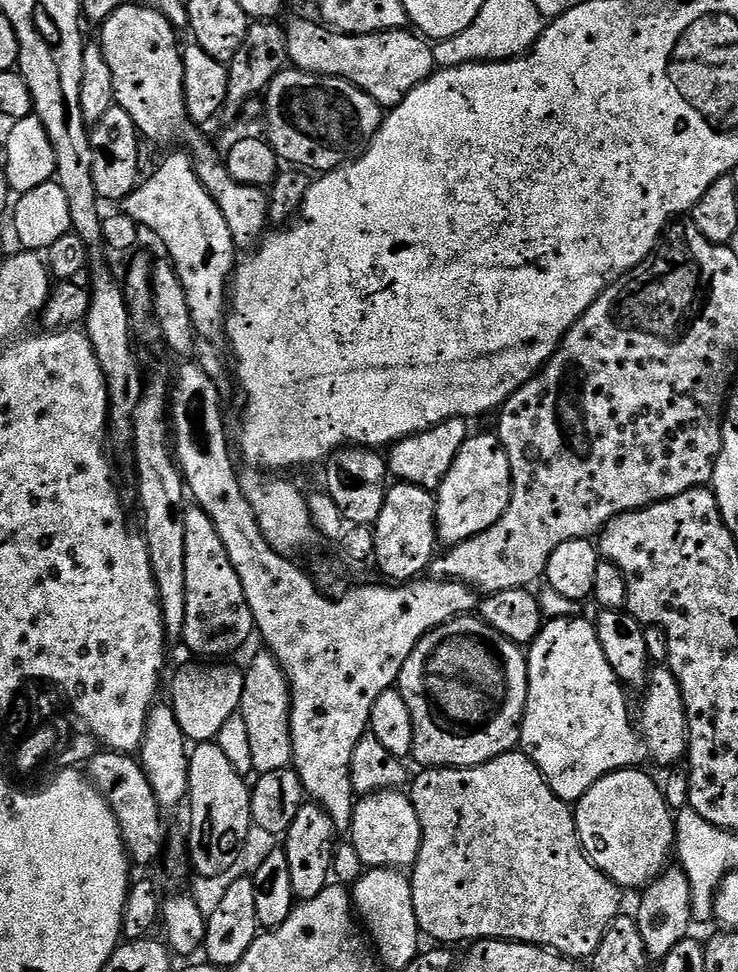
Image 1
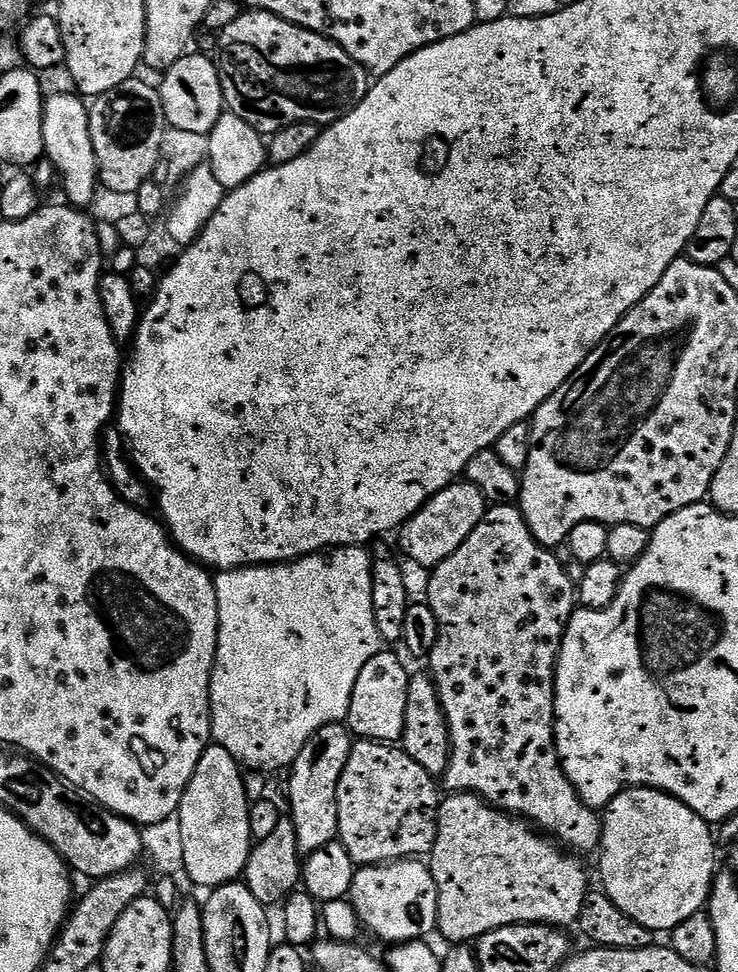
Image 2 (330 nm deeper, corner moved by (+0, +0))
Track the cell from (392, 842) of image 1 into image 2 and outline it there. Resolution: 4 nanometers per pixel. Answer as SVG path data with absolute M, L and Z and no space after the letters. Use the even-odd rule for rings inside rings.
M409 858L406 860L392 860L389 864L366 864L357 867L354 878L352 879L352 890L350 893L350 903L354 911L356 911L356 916L359 918L361 925L365 929L368 928L377 936L380 940L385 940L385 945L391 946L394 944L404 944L407 940L424 940L428 938L431 932L435 933L437 931L436 919L438 918L438 886L434 882L432 877L432 869L423 859L420 858Z

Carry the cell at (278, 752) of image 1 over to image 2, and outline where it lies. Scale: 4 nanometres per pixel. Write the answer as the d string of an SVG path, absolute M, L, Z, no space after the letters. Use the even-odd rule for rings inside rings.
M364 546L355 548L329 548L323 552L312 552L299 560L287 564L253 564L250 568L220 570L214 576L218 598L218 642L216 661L212 667L212 740L224 747L245 769L260 769L272 774L275 768L291 769L293 762L302 754L306 742L322 726L347 721L350 710L350 694L354 694L354 682L362 674L362 666L382 650L378 634L378 622L374 622L374 601L370 594L372 581L372 558Z

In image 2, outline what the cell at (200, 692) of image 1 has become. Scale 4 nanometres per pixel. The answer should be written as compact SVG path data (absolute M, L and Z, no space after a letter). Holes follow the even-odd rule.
M218 743L204 751L180 803L184 872L203 890L239 881L254 841L242 766Z

